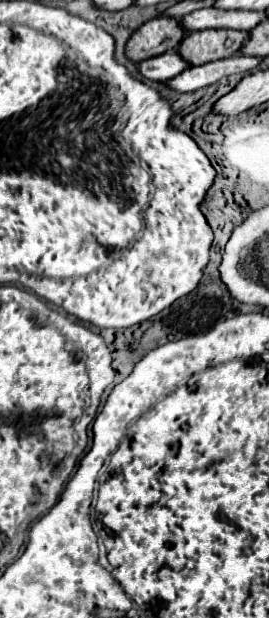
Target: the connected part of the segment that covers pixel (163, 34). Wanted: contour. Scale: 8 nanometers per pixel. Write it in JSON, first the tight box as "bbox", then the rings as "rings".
{"bbox":[126,17,184,61],"rings":[[[156,17],[146,21],[140,29],[130,35],[126,43],[126,57],[130,61],[142,61],[176,49],[182,41],[184,31],[172,17]]]}

